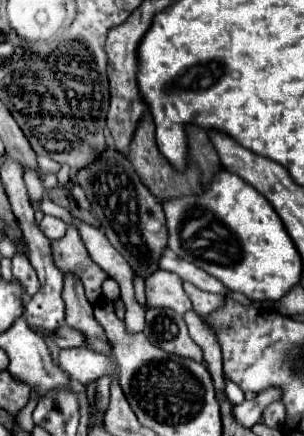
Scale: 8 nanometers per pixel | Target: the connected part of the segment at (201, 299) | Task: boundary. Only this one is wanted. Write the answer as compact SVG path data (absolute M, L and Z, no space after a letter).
M183 283L183 289L185 293L191 297L191 303L193 303L193 309L199 313L199 315L211 315L217 307L221 307L221 303L225 303L225 297L223 295L213 295L213 293L205 293L205 291L199 291L195 285L191 283Z

